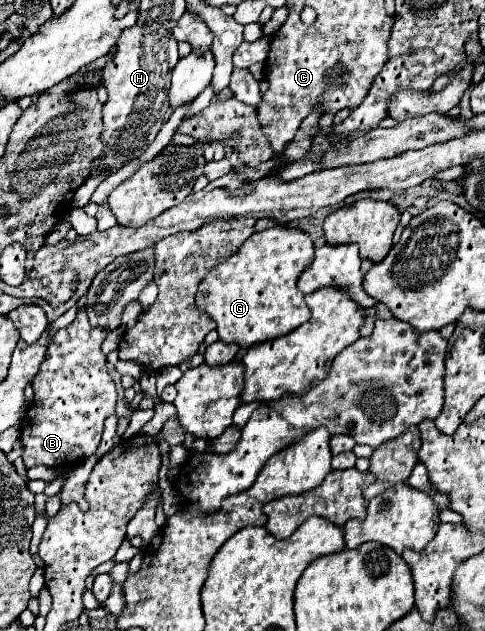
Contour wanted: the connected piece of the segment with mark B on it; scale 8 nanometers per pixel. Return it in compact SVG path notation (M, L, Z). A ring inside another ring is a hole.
M84 308L76 320L58 330L48 346L46 360L40 366L32 386L34 404L22 420L22 460L26 468L42 464L48 468L68 468L92 456L100 444L104 420L116 410L116 386L106 370L106 356L100 346L106 330L90 326Z

